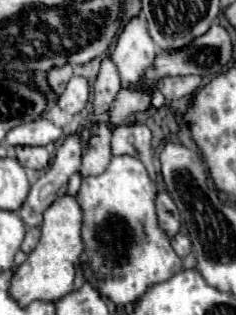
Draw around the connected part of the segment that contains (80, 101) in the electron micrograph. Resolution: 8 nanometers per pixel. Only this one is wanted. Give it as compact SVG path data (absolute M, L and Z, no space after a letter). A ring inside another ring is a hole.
M73 77L59 97L59 107L67 113L79 113L89 101L89 85L85 77Z

